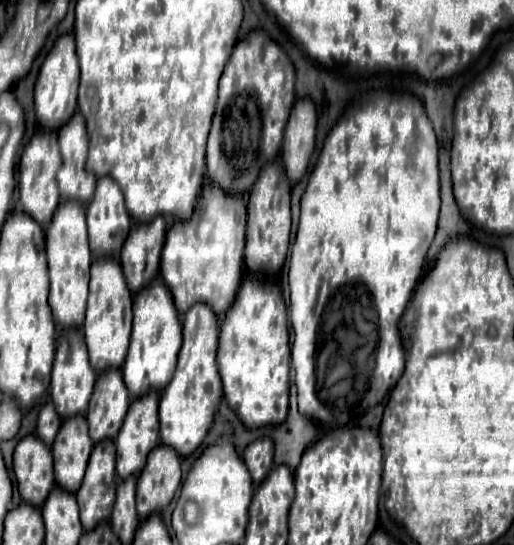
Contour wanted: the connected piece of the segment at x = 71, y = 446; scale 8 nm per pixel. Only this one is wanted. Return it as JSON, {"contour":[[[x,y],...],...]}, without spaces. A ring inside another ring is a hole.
{"contour":[[[83,414],[79,418],[67,418],[53,442],[55,460],[55,482],[75,492],[81,486],[89,454],[93,450],[93,440],[89,436],[89,424]]]}

